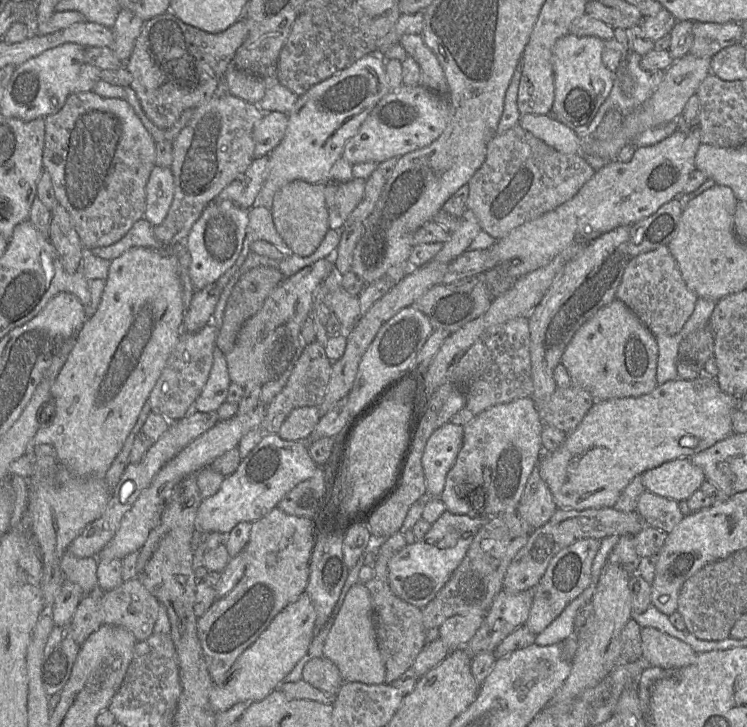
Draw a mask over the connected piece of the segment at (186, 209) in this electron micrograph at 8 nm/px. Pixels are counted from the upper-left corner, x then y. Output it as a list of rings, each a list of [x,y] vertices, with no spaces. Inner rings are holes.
[[[229,93],[216,94],[194,109],[189,122],[172,141],[174,197],[165,219],[154,227],[161,243],[185,244],[205,207],[249,167],[255,159],[254,128],[263,115],[257,104]]]

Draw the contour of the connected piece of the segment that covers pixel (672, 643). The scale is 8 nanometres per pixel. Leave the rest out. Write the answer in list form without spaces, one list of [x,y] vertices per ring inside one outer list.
[[[653,627],[640,631],[642,658],[651,666],[681,668],[692,664],[698,653],[682,640]]]

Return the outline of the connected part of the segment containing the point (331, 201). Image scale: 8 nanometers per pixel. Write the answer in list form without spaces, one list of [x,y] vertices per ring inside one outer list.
[[[353,178],[348,182],[325,183],[325,200],[329,213],[329,229],[342,230],[347,218],[360,203],[366,180]]]

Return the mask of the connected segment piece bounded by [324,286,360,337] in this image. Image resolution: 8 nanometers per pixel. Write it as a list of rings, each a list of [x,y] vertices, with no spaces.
[[[339,286],[332,295],[325,297],[324,302],[338,317],[341,323],[340,334],[347,337],[360,319],[358,296],[348,294]]]

